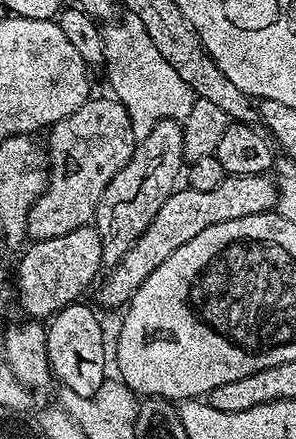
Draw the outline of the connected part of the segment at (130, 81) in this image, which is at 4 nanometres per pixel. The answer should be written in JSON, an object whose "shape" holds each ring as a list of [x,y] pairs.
{"shape":[[[132,19],[129,27],[123,27],[122,24],[116,22],[105,22],[102,27],[104,63],[106,68],[108,67],[108,83],[112,86],[111,94],[123,105],[126,113],[130,113],[130,125],[134,129],[134,137],[139,141],[146,137],[146,133],[150,133],[150,129],[154,129],[154,125],[158,125],[158,121],[163,119],[182,121],[190,117],[190,109],[194,109],[194,101],[197,97],[190,89],[190,85],[186,85],[186,81],[182,81],[182,77],[178,77],[178,72],[167,63],[166,57],[158,53],[158,48],[154,46],[150,33],[144,31],[142,21]]]}

